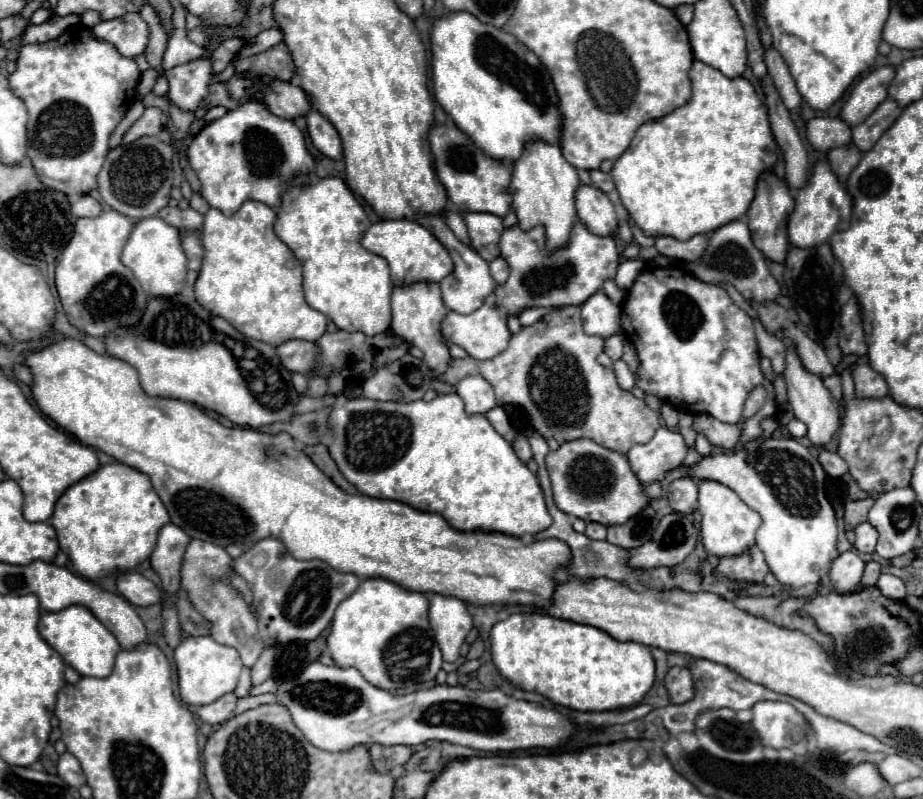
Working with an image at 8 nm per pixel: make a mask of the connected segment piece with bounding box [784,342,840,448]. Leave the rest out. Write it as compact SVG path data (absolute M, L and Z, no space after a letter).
M786 342L784 378L786 378L786 386L788 386L788 404L792 406L794 416L806 424L808 440L814 446L822 448L824 444L828 444L832 440L834 432L840 428L840 406L832 398L830 390L822 384L822 378L816 374L808 374L808 370L804 370L804 366L800 366L800 358L796 358L796 350L790 342Z

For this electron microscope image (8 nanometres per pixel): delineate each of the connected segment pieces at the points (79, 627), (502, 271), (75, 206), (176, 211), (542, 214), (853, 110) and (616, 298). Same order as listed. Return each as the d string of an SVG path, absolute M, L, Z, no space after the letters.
M68 606L60 612L46 612L38 624L40 636L62 656L62 660L72 666L80 676L106 678L114 668L116 654L120 652L120 644L114 634L86 608L86 606Z
M496 258L494 262L490 262L490 274L498 284L504 284L508 280L508 274L510 274L510 268L508 268L506 260L504 258Z
M90 194L72 200L72 212L76 216L88 216L90 218L90 216L98 216L102 210L104 210L104 206Z
M166 206L164 210L158 212L158 216L162 220L166 220L168 224L176 226L180 232L186 232L186 230L194 230L194 228L202 228L202 222L204 222L204 216L198 214L196 210L192 208L186 208L186 210L180 210L180 208L172 208L172 206Z
M530 142L522 156L514 162L510 194L512 208L518 216L518 226L522 230L530 230L534 226L542 226L546 234L546 250L558 250L568 244L570 228L578 220L574 208L574 194L580 186L576 168L566 162L558 146L546 142Z
M884 66L862 78L850 92L850 98L840 112L840 120L850 128L864 122L864 118L868 118L868 114L872 114L872 110L886 100L886 88L892 80L892 70L894 68Z
M614 280L604 282L604 288L602 288L602 290L604 290L604 294L606 294L614 304L622 304L622 300L624 300L624 290L620 290Z

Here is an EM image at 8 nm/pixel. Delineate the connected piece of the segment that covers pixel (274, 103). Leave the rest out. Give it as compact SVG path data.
M264 82L264 104L280 118L296 120L310 112L310 102L302 88L290 82Z

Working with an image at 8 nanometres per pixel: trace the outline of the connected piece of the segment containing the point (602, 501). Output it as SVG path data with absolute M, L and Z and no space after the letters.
M588 438L572 440L560 444L558 450L548 452L546 468L550 474L554 502L566 514L582 518L586 522L600 522L604 526L614 526L626 522L640 510L640 506L648 506L648 498L632 472L624 454L608 450Z

